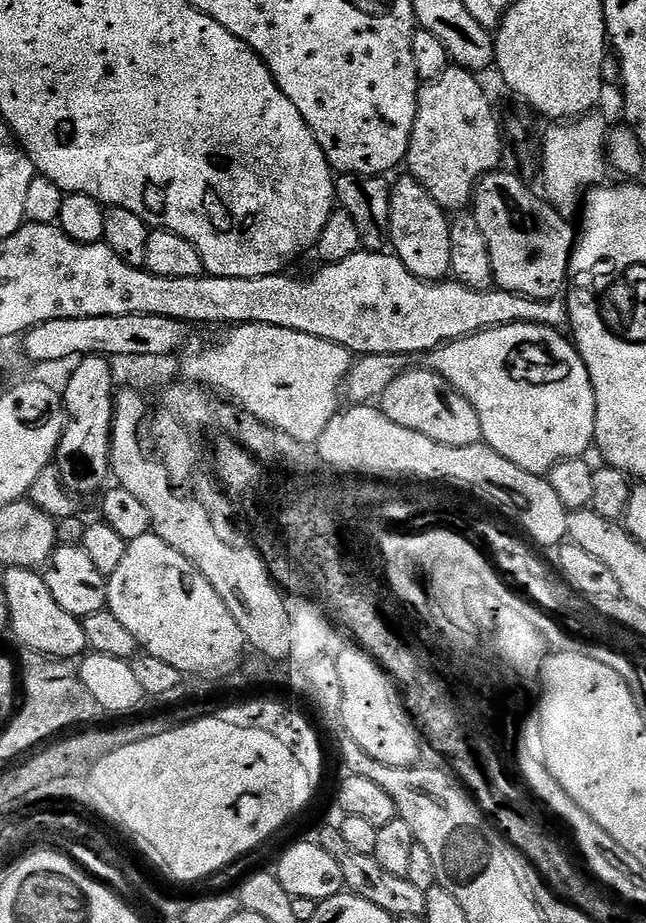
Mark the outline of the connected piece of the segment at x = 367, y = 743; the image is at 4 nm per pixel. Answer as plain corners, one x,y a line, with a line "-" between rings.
351,646
341,656
335,657
336,678
335,683
341,688
341,726
345,737
354,742
370,758
382,762
386,766
395,768
410,768
421,763
420,744
422,748
422,736
415,724
412,715
404,707
404,697
401,696
395,680
359,646

